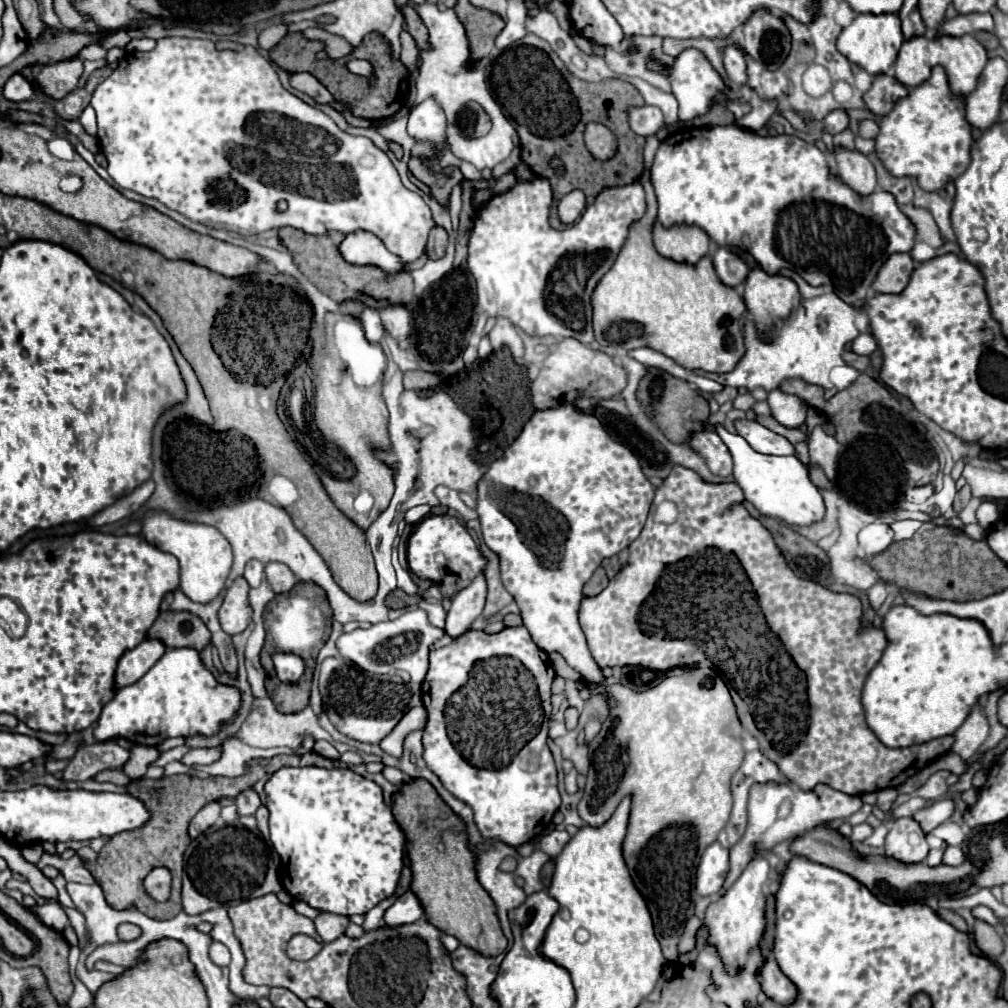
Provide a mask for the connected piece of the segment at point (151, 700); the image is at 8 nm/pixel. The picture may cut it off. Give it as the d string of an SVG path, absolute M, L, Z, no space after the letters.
M192 648L166 650L164 656L136 682L120 688L114 698L102 708L100 720L94 726L96 740L122 736L134 744L158 746L158 742L174 736L216 734L222 722L236 716L240 700L234 700L234 688L222 686L204 666L200 654Z

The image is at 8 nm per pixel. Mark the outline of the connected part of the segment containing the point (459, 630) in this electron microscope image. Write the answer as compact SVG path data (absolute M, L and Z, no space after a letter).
M484 572L478 574L478 578L474 578L474 582L470 586L466 586L464 590L460 590L454 600L452 600L452 608L448 610L448 618L446 618L446 634L452 638L462 636L466 630L470 630L472 622L482 614L484 604L486 604L486 578Z

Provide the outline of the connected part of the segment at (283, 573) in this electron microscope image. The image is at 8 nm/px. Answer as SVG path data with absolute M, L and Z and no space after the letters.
M280 562L266 564L266 580L276 594L288 592L296 584L296 576L292 574L292 570Z

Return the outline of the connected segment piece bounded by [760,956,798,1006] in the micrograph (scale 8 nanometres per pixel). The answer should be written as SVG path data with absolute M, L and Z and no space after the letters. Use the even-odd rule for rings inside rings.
M772 956L762 966L760 982L762 982L762 992L770 1000L774 1000L774 1002L778 1002L782 1006L790 1006L798 998L798 988L794 986L794 982L790 982L782 974L782 970L778 968L778 964L776 964L776 960Z

